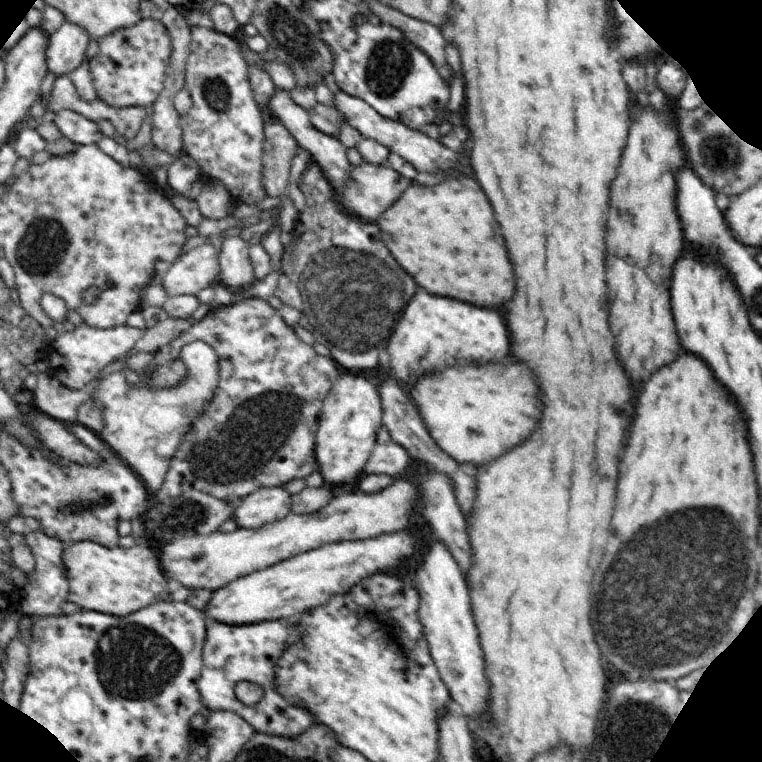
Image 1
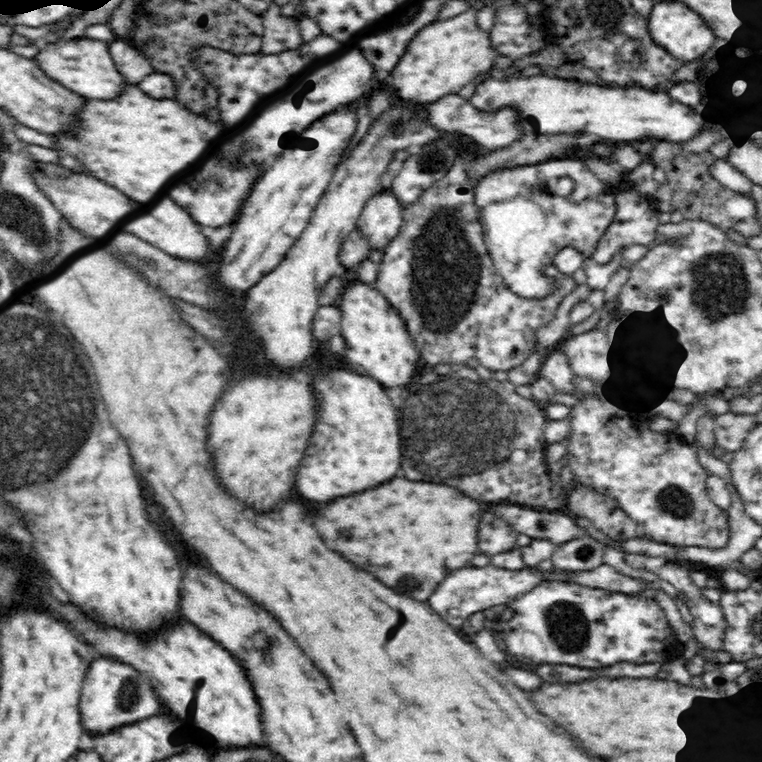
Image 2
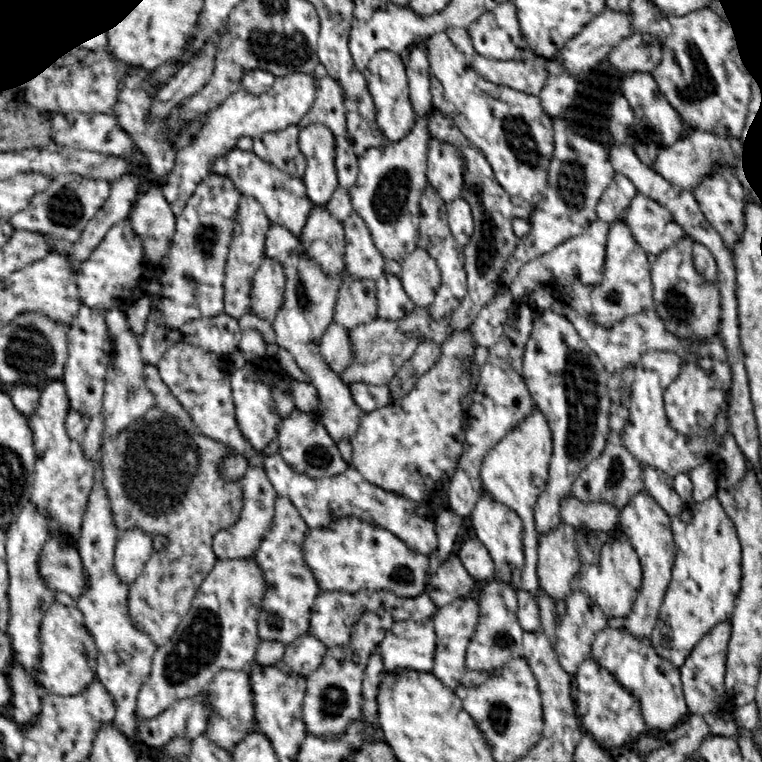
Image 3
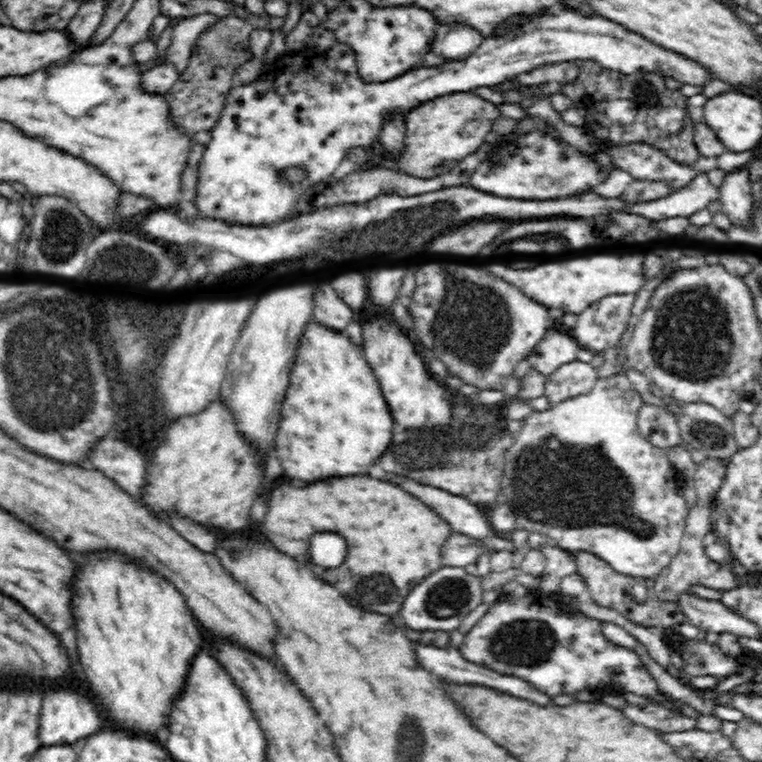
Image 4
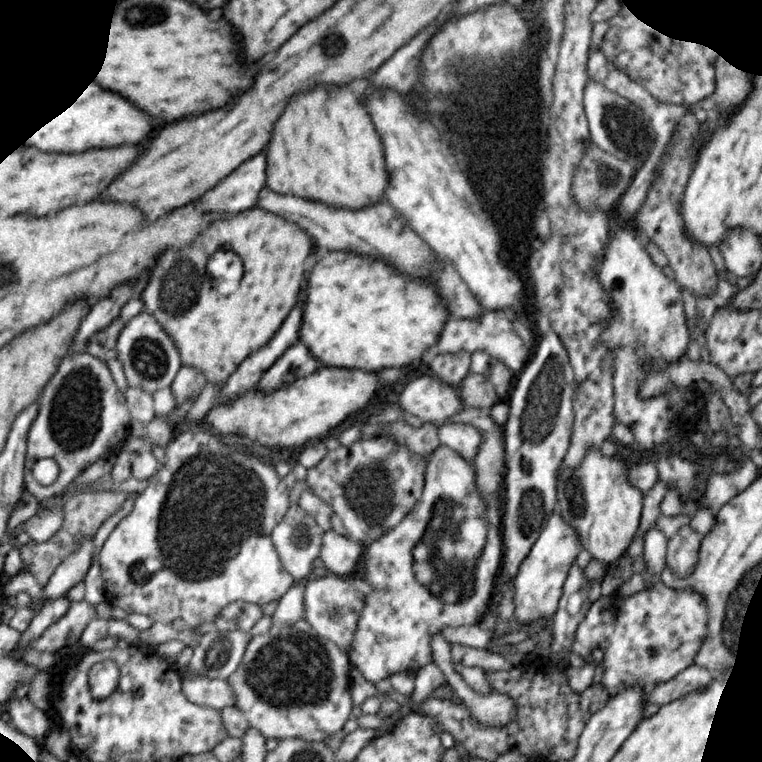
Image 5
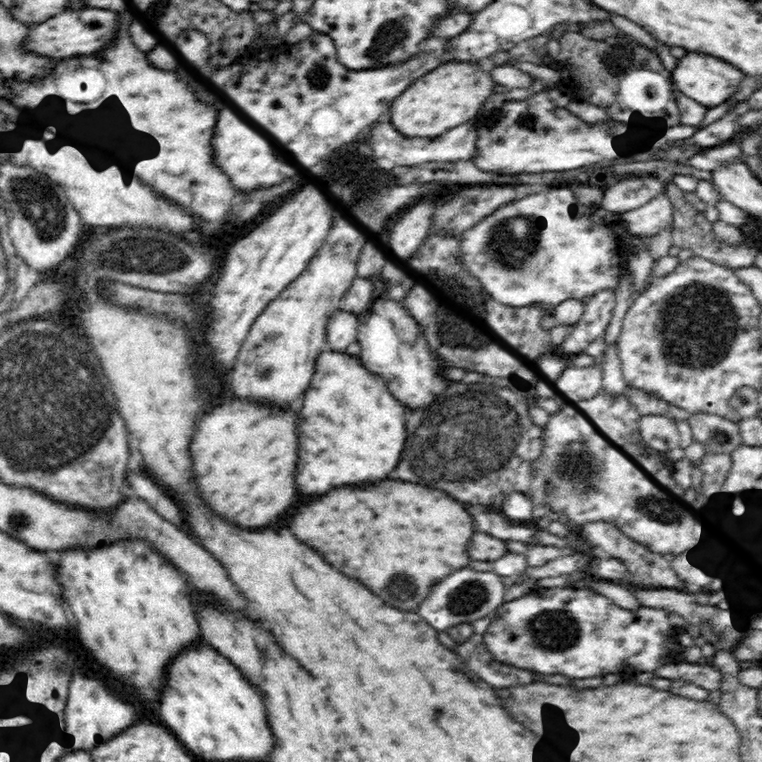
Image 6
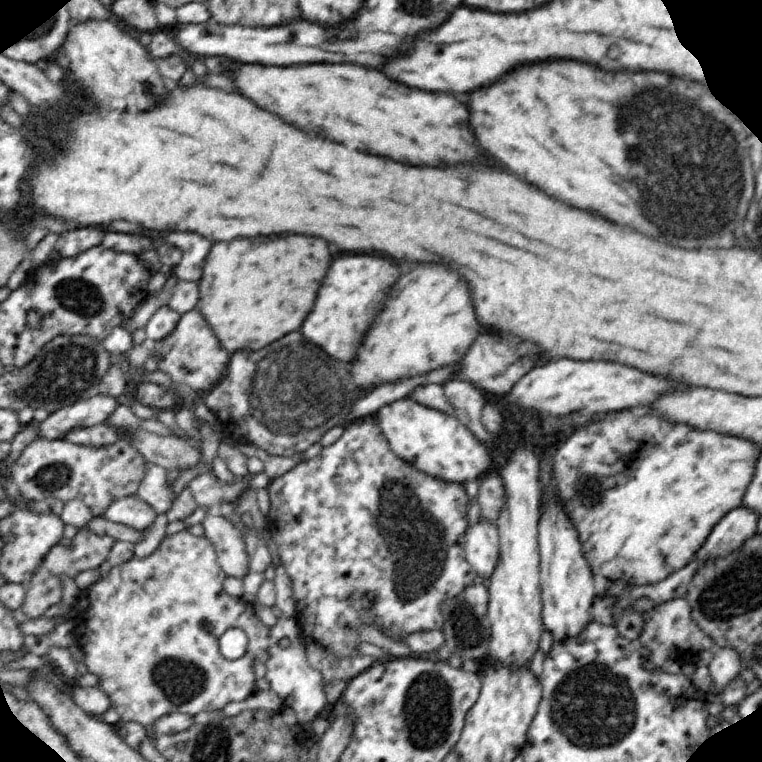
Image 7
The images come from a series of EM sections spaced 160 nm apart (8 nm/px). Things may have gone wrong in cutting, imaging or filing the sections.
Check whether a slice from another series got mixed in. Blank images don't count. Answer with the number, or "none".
3

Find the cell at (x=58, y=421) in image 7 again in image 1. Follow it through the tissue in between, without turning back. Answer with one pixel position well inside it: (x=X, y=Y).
(x=330, y=154)

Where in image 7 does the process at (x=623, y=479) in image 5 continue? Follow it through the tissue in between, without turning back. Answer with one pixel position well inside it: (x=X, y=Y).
(x=494, y=726)

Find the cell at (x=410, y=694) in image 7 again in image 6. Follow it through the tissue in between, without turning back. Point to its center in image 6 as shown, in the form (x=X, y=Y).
(x=458, y=144)

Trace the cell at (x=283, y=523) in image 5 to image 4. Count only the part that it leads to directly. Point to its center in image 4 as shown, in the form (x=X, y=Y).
(x=578, y=378)

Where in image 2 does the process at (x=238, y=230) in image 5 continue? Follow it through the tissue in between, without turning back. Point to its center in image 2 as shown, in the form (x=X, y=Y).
(x=410, y=535)

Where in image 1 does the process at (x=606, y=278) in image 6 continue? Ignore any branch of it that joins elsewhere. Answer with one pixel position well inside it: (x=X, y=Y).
(x=144, y=424)

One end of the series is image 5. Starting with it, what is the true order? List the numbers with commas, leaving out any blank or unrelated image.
5, 4, 6, 2, 1, 7

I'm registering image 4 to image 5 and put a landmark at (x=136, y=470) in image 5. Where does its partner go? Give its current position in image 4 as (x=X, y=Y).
(x=547, y=572)

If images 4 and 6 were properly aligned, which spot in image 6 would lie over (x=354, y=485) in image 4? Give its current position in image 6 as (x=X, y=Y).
(x=364, y=492)

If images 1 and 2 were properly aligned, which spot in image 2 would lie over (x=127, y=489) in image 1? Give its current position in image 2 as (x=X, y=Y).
(x=505, y=128)

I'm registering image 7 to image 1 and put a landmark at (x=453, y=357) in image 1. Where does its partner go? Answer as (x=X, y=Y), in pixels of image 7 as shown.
(x=376, y=305)

